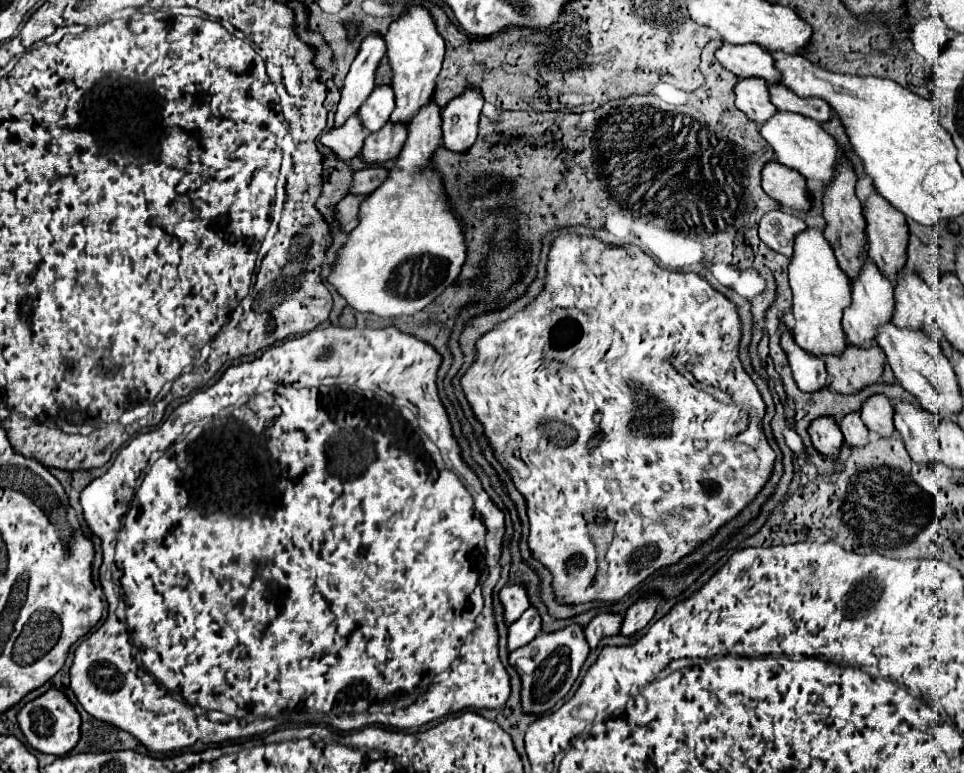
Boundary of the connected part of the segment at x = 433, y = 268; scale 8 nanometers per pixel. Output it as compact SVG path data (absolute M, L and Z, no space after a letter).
M431 98L409 122L409 138L399 154L397 166L391 168L389 178L365 198L361 204L359 226L351 232L349 242L337 252L337 260L329 280L337 292L359 312L377 316L403 316L415 314L433 302L461 272L465 262L465 238L461 220L455 218L443 198L439 174L433 174L427 164L435 148L441 144L441 108Z

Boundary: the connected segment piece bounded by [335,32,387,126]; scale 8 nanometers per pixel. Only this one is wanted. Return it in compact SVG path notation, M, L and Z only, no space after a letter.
M371 32L361 40L359 54L353 60L349 74L345 76L339 108L335 114L335 126L343 124L347 116L357 112L363 100L375 88L375 70L381 58L385 56L385 52L387 52L387 44L379 32Z

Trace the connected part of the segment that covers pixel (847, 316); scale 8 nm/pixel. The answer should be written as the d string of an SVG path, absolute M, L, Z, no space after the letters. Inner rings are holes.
M871 258L863 260L861 272L857 274L857 278L851 280L851 304L843 310L841 326L843 326L845 338L849 338L851 344L863 344L863 346L875 344L875 326L889 322L891 310L893 310L893 290L891 290L889 278L881 274L881 270Z

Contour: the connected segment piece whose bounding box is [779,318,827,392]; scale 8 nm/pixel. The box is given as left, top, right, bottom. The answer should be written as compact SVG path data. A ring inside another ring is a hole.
M781 318L779 334L781 334L781 346L789 358L797 386L803 392L815 392L817 388L823 388L827 384L827 370L823 358L799 348L799 344L793 340L791 330L785 326L783 318Z

